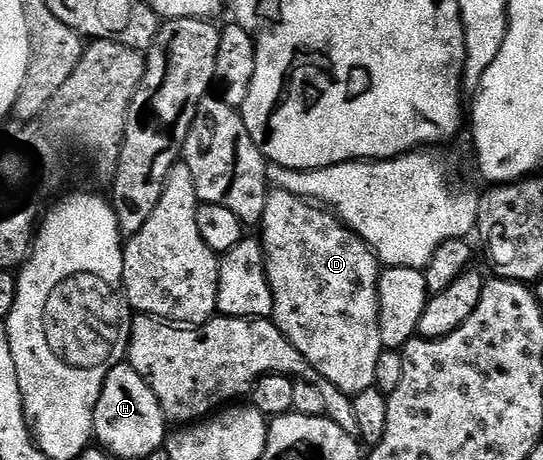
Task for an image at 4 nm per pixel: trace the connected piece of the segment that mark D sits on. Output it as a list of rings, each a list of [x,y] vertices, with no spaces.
[[[272,190],[268,194],[261,230],[263,230],[261,242],[267,256],[267,280],[271,283],[271,292],[273,293],[271,315],[275,324],[281,329],[281,333],[285,333],[285,337],[289,337],[289,341],[293,341],[293,345],[297,345],[297,349],[301,349],[305,361],[309,361],[309,365],[313,365],[313,369],[317,369],[320,379],[333,381],[333,385],[337,385],[337,389],[341,389],[346,395],[354,397],[357,393],[375,386],[377,357],[381,357],[381,353],[385,350],[381,341],[381,325],[379,324],[379,276],[381,274],[381,264],[375,255],[375,250],[357,233],[350,231],[330,210],[324,209],[314,202],[297,197],[293,193],[285,193],[284,191]]]

